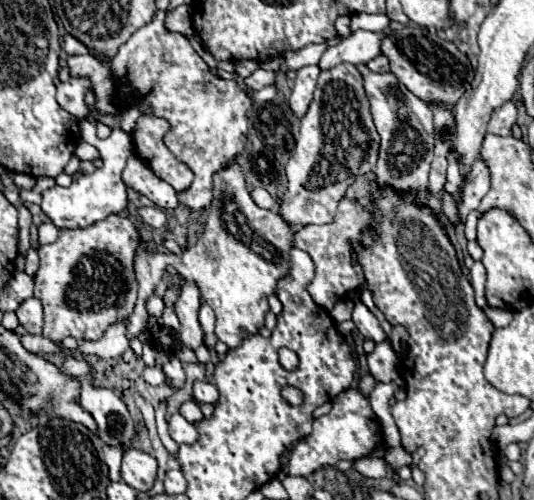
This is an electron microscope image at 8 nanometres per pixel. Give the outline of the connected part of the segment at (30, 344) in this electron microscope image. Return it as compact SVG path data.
M24 333L24 335L20 335L20 341L22 341L22 345L24 345L28 351L32 351L32 353L36 353L36 355L60 351L60 349L56 347L56 343L52 343L50 339L46 339L46 337L42 337L42 335Z

